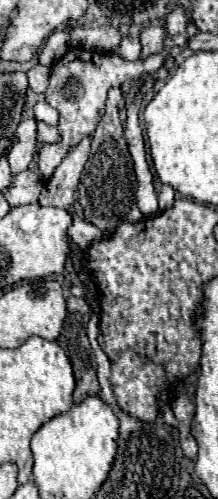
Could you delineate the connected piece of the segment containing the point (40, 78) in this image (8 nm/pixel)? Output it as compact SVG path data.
M34 65L27 73L29 87L38 94L43 94L48 85L50 78L50 67L44 65Z

